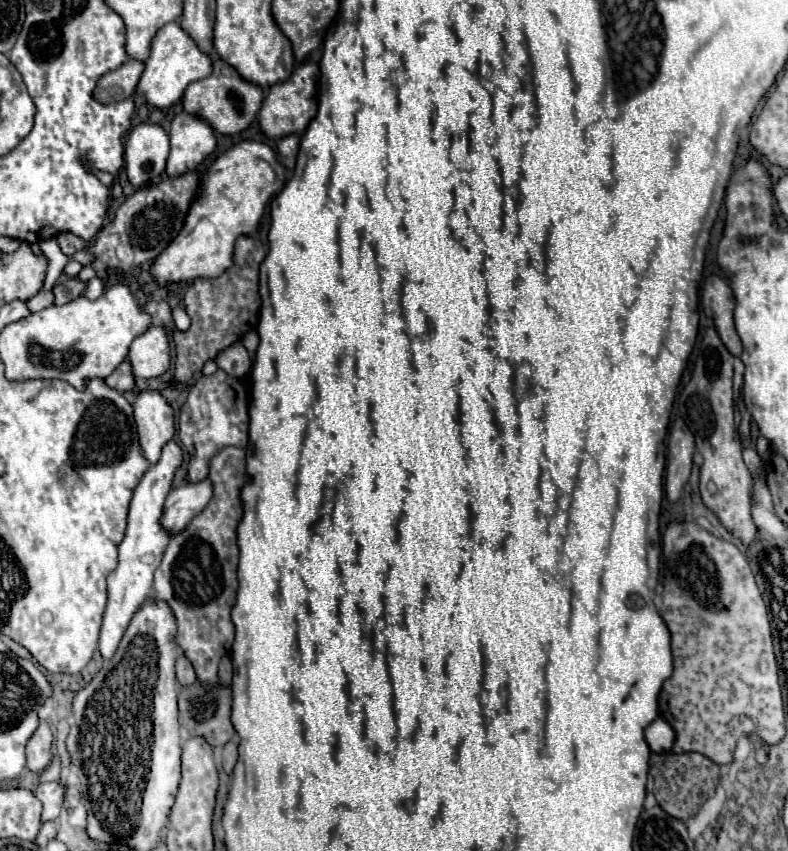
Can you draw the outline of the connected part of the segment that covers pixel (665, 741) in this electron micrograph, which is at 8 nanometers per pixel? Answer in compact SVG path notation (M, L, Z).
M656 718L652 724L648 724L648 728L644 730L644 736L646 736L650 750L654 752L670 752L674 738L676 738L670 724L662 718Z

